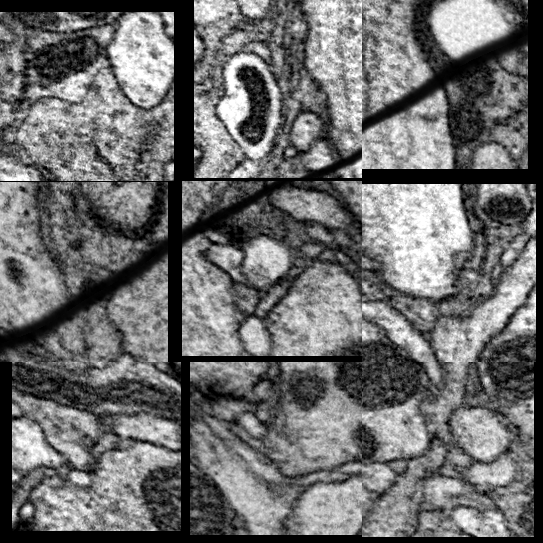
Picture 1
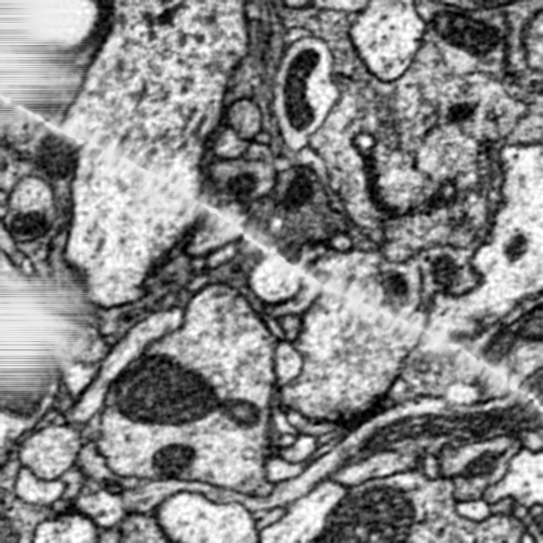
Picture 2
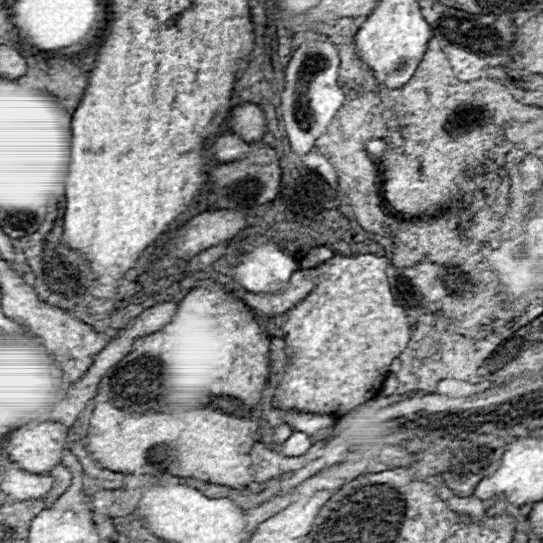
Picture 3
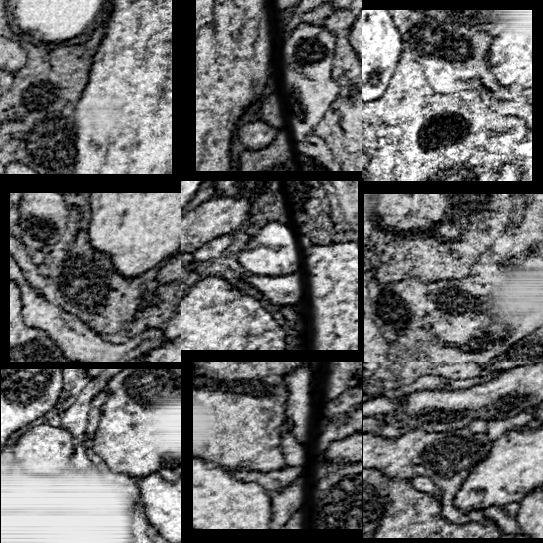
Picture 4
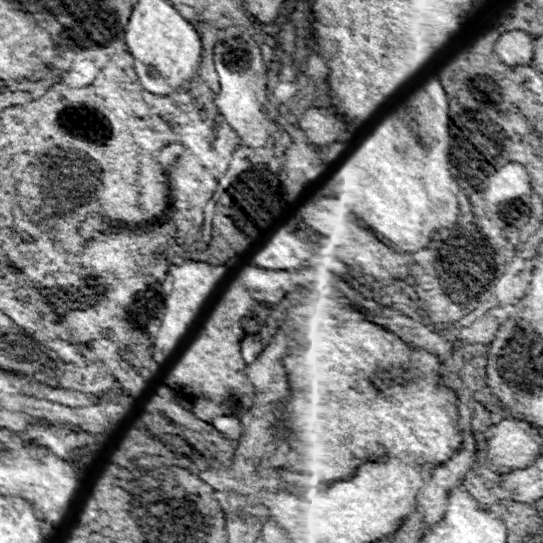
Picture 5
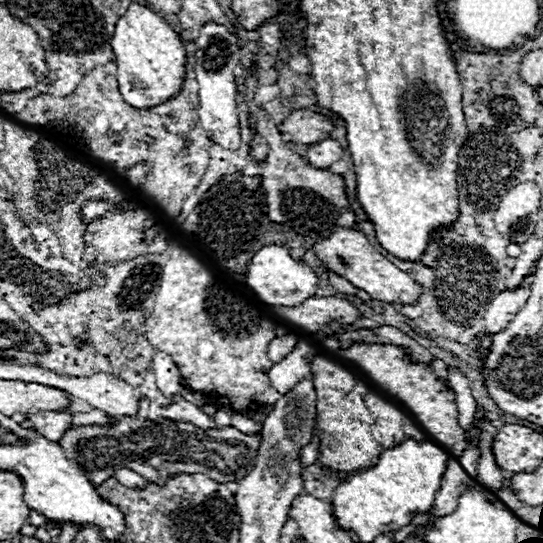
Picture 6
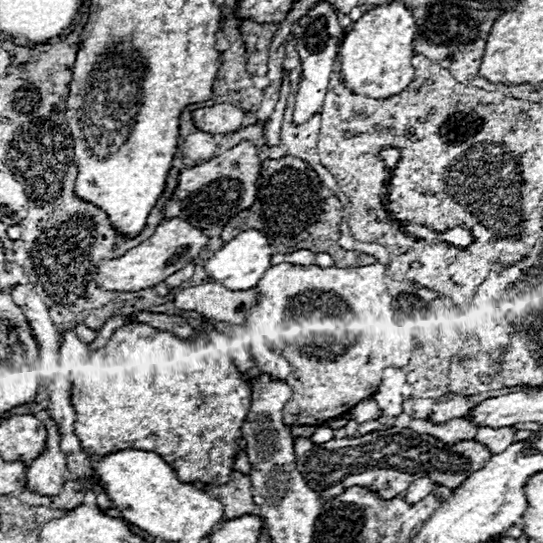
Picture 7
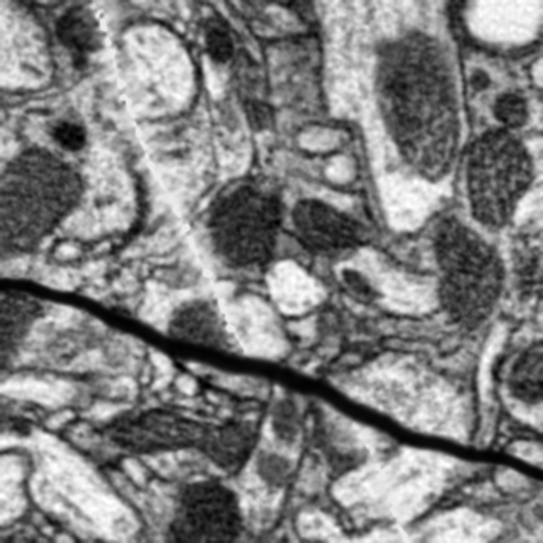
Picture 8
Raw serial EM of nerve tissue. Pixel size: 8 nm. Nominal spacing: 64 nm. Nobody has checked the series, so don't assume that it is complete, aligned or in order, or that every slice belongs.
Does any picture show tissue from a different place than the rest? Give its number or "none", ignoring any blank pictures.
none

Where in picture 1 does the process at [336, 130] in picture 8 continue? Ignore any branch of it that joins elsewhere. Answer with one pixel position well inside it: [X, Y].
[306, 128]

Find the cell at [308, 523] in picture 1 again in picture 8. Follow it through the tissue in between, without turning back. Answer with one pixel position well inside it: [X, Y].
[421, 474]

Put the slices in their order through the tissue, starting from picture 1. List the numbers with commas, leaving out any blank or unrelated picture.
1, 2, 3, 4, 5, 6, 7, 8

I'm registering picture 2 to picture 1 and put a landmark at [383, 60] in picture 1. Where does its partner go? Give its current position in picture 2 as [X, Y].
[144, 53]

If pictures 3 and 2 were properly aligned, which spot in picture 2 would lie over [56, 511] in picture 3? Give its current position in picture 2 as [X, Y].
[63, 515]

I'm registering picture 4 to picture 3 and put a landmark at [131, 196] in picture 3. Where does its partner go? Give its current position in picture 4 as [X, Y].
[157, 206]

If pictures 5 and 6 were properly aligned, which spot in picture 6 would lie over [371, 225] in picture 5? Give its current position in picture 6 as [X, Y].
[377, 242]

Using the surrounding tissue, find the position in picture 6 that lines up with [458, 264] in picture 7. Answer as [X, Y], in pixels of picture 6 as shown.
[91, 244]

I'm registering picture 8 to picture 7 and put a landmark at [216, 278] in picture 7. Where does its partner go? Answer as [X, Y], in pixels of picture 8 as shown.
[315, 306]

